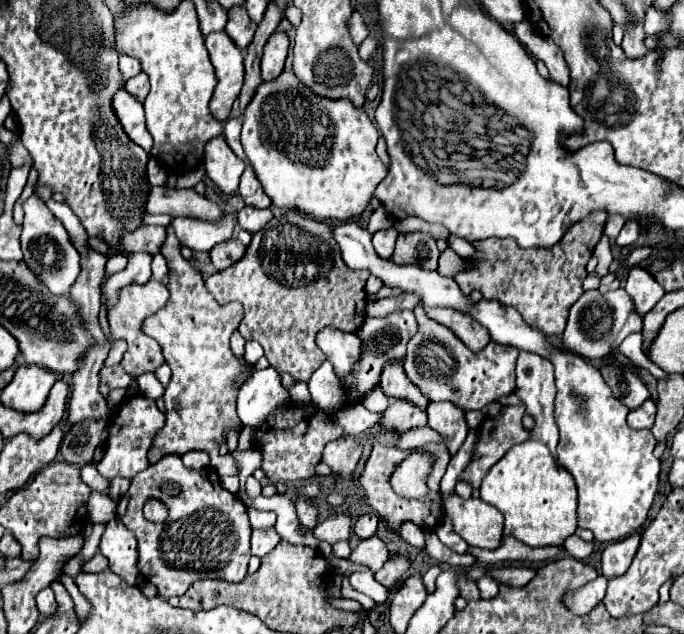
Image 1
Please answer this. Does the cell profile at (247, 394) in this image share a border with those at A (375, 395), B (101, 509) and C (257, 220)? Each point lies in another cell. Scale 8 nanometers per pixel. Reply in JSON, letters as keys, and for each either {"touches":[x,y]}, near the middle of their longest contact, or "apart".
{"A":"apart","B":"apart","C":"apart"}

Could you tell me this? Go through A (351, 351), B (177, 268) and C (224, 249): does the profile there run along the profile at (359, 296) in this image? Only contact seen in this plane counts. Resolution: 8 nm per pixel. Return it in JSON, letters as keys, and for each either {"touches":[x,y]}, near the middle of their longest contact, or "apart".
{"A":{"touches":[331,327]},"B":{"touches":[225,303]},"C":{"touches":[234,262]}}

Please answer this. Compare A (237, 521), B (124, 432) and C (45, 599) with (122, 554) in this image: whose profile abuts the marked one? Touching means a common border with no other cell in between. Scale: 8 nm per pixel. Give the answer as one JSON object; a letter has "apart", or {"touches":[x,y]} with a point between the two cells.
{"A":{"touches":[135,545]},"B":"apart","C":"apart"}

